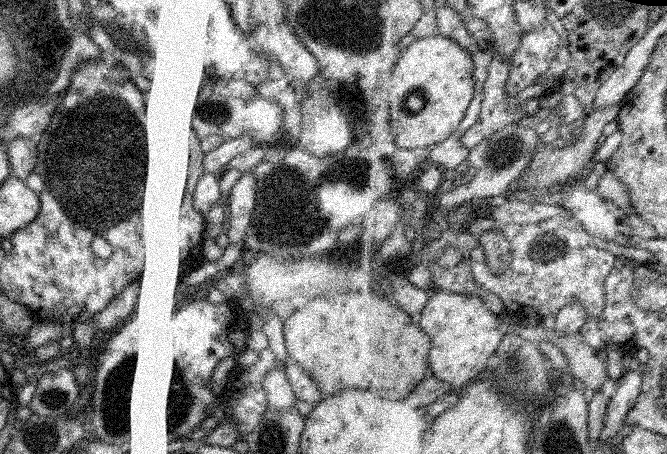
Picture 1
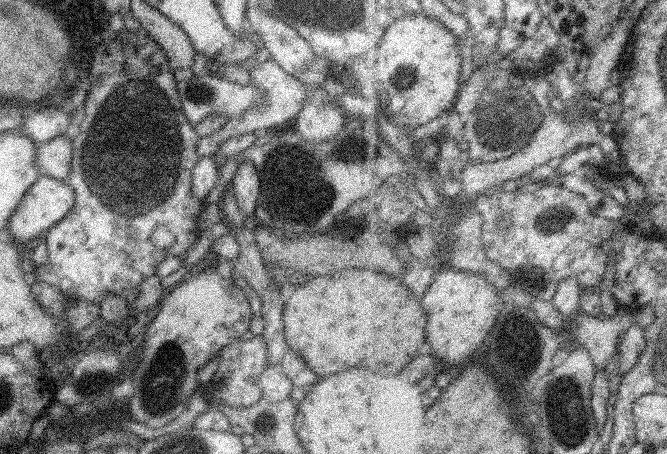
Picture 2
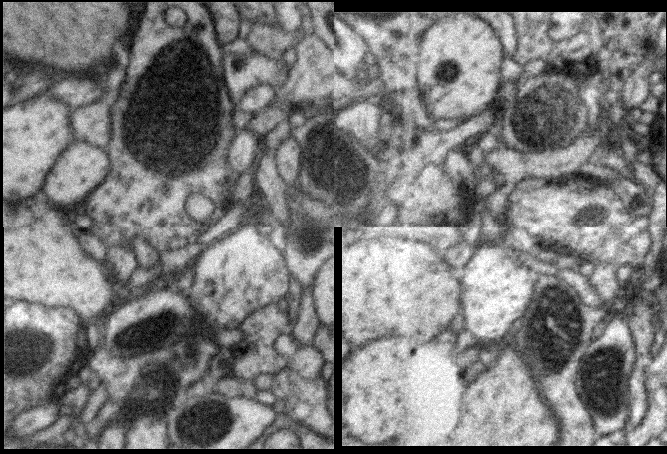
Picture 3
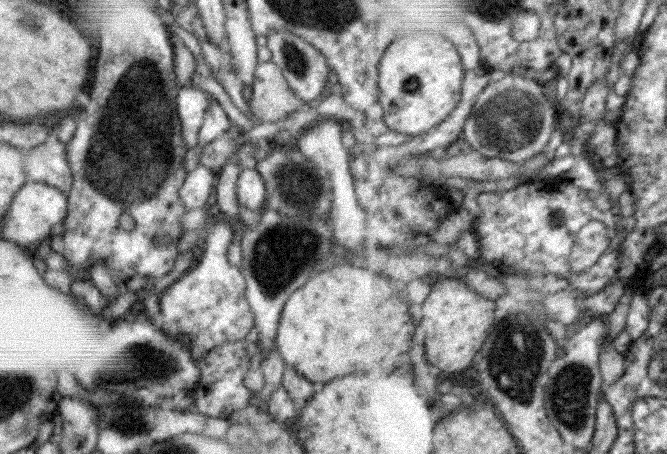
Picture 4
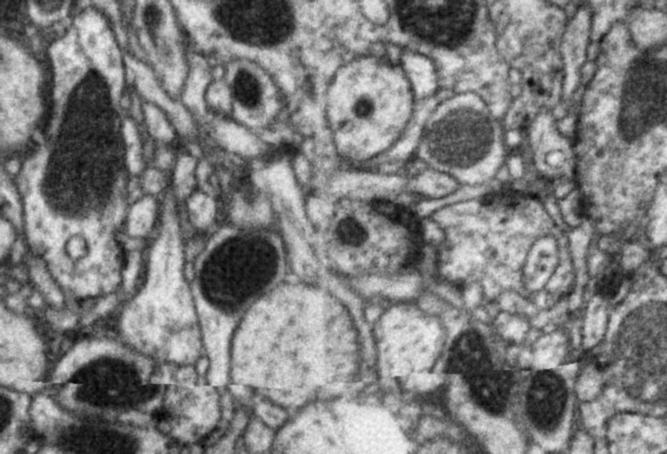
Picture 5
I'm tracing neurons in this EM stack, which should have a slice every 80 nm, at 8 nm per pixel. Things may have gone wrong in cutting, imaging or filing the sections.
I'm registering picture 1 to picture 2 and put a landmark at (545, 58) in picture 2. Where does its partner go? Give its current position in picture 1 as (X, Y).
(556, 90)

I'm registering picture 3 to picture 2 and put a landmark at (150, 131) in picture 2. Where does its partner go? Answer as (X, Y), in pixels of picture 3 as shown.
(192, 98)

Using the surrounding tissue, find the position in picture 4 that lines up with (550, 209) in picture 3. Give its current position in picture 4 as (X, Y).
(516, 214)

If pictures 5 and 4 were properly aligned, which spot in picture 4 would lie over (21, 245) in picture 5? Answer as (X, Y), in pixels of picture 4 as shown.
(70, 220)

